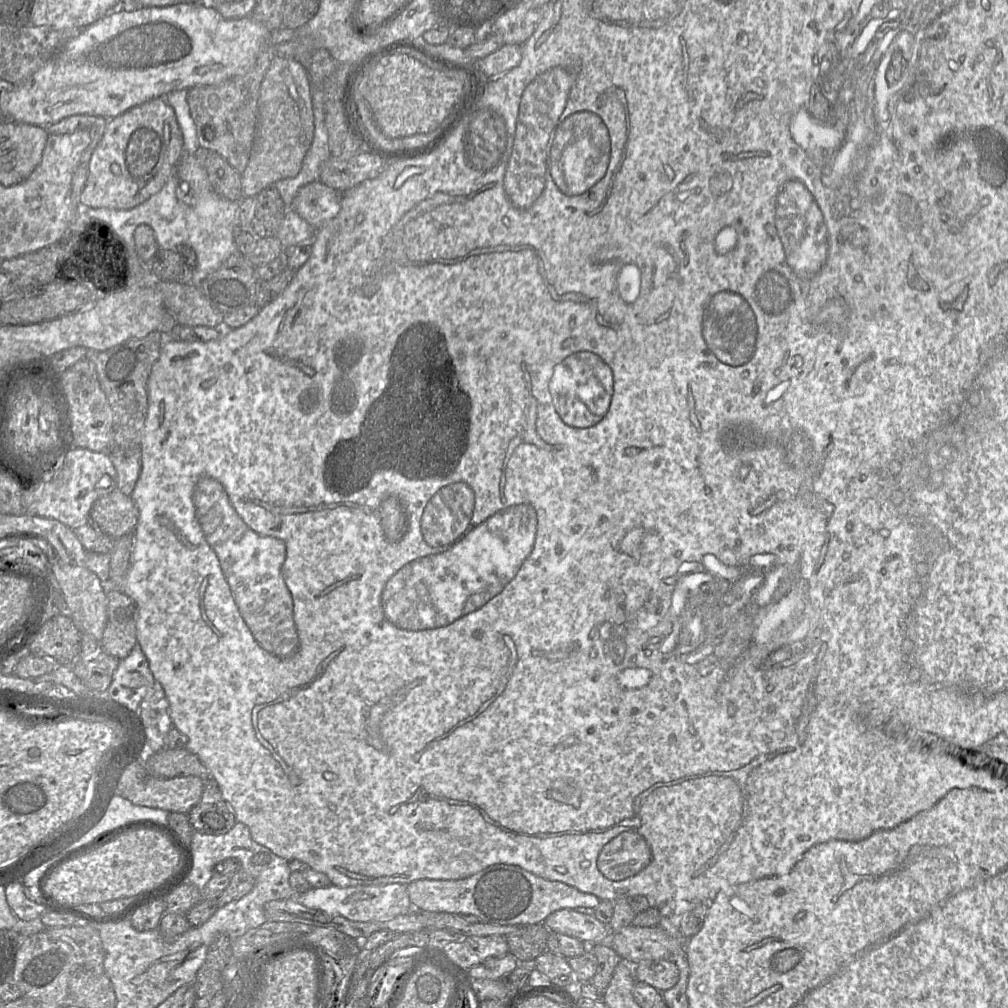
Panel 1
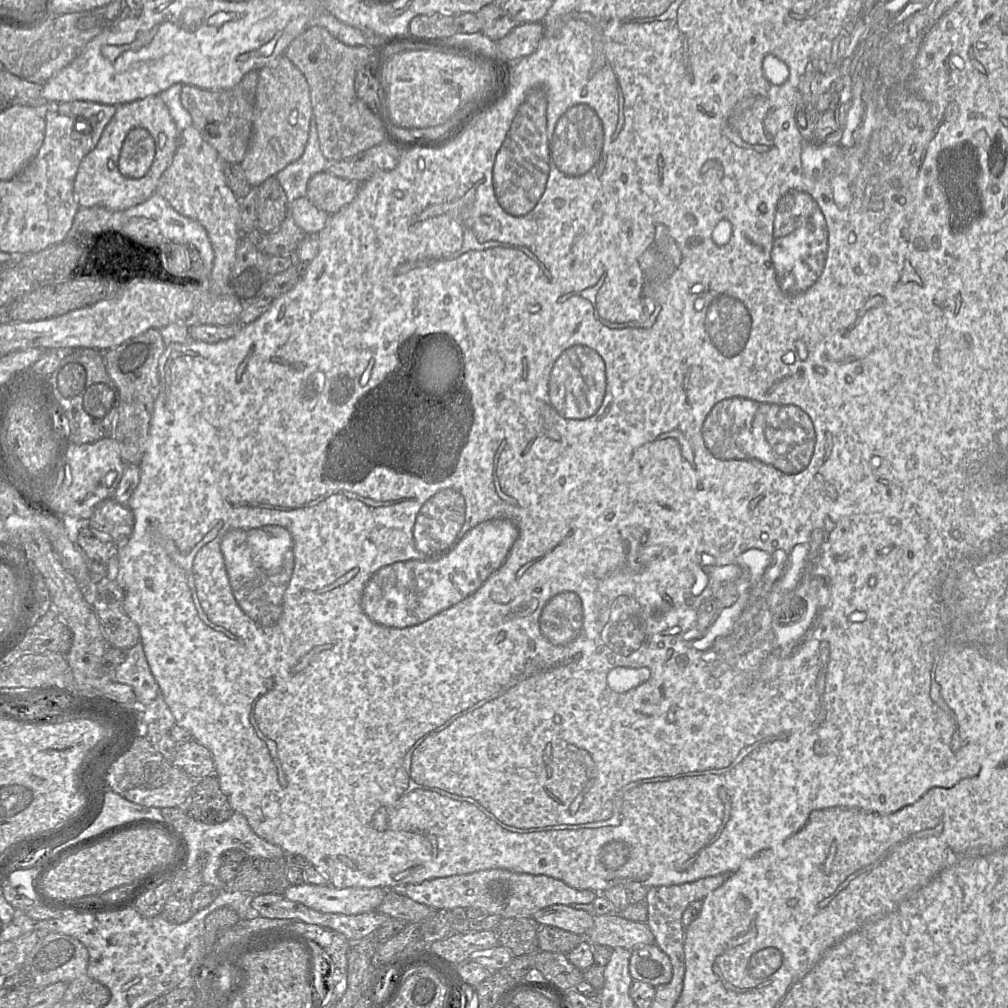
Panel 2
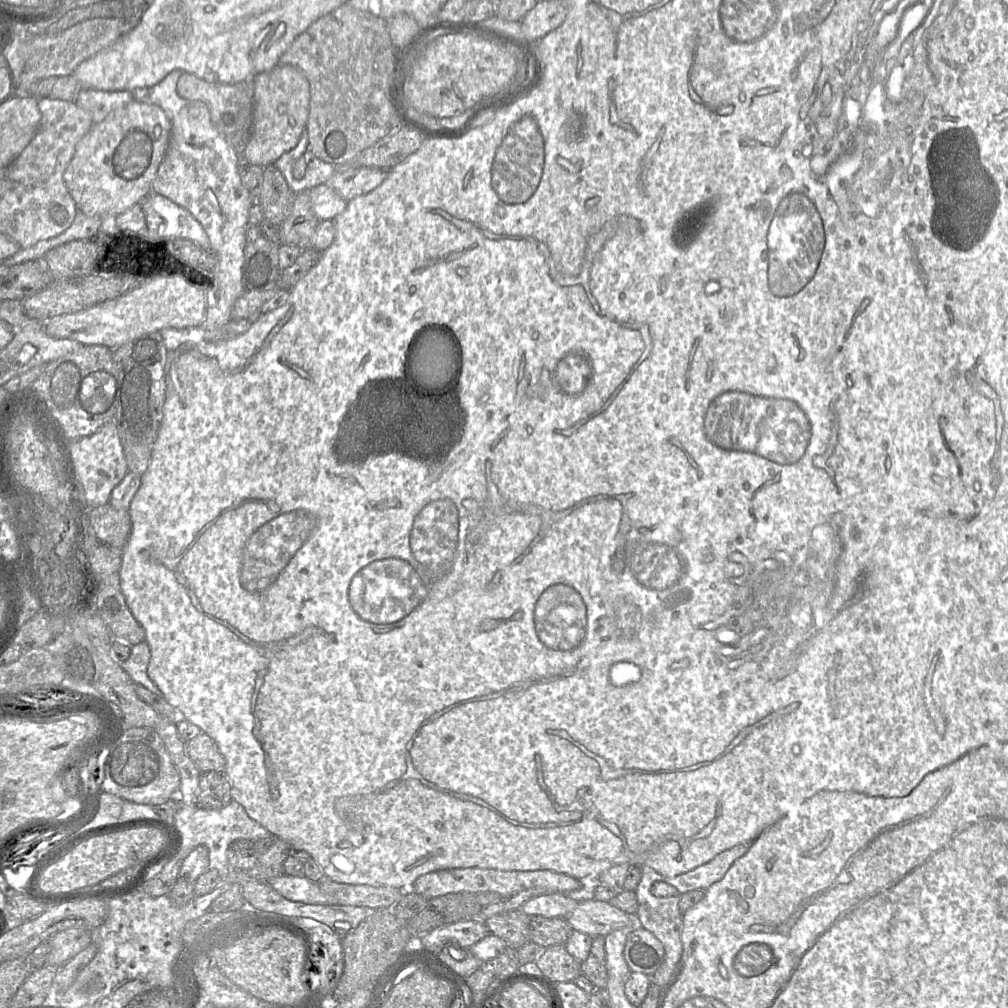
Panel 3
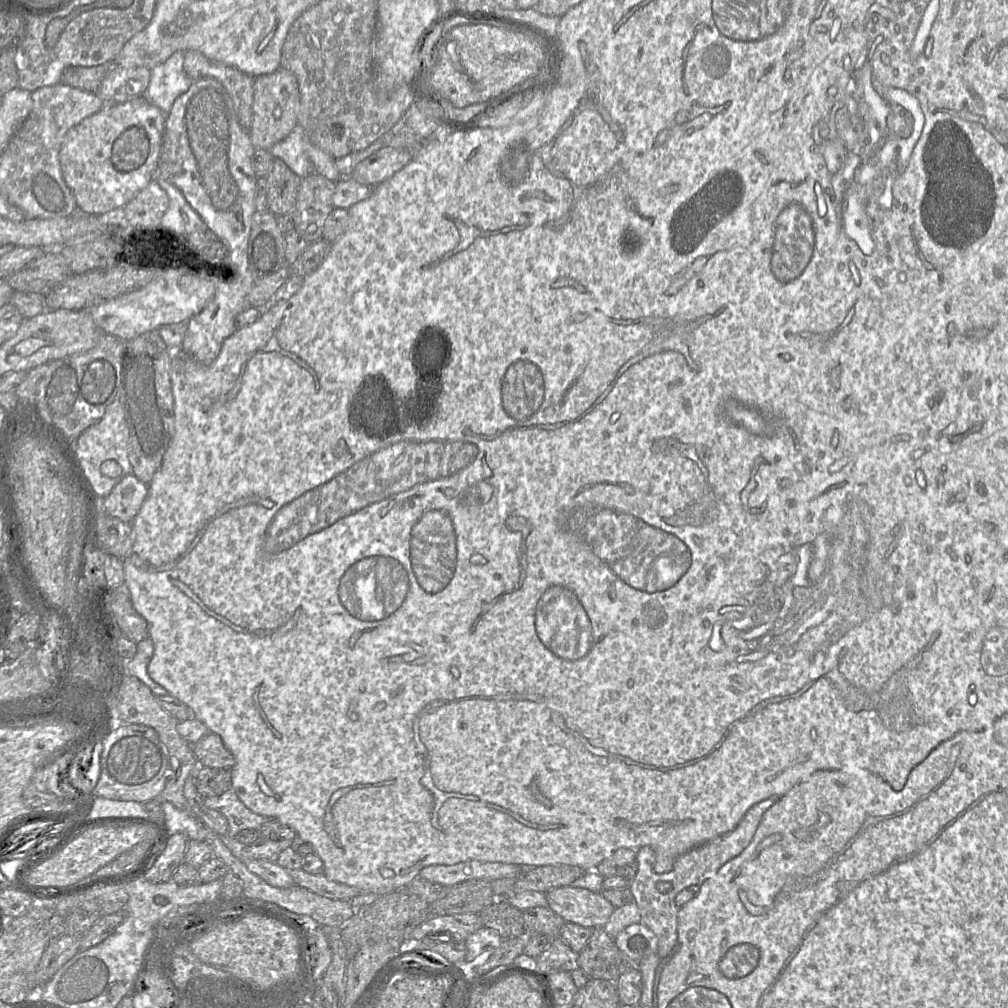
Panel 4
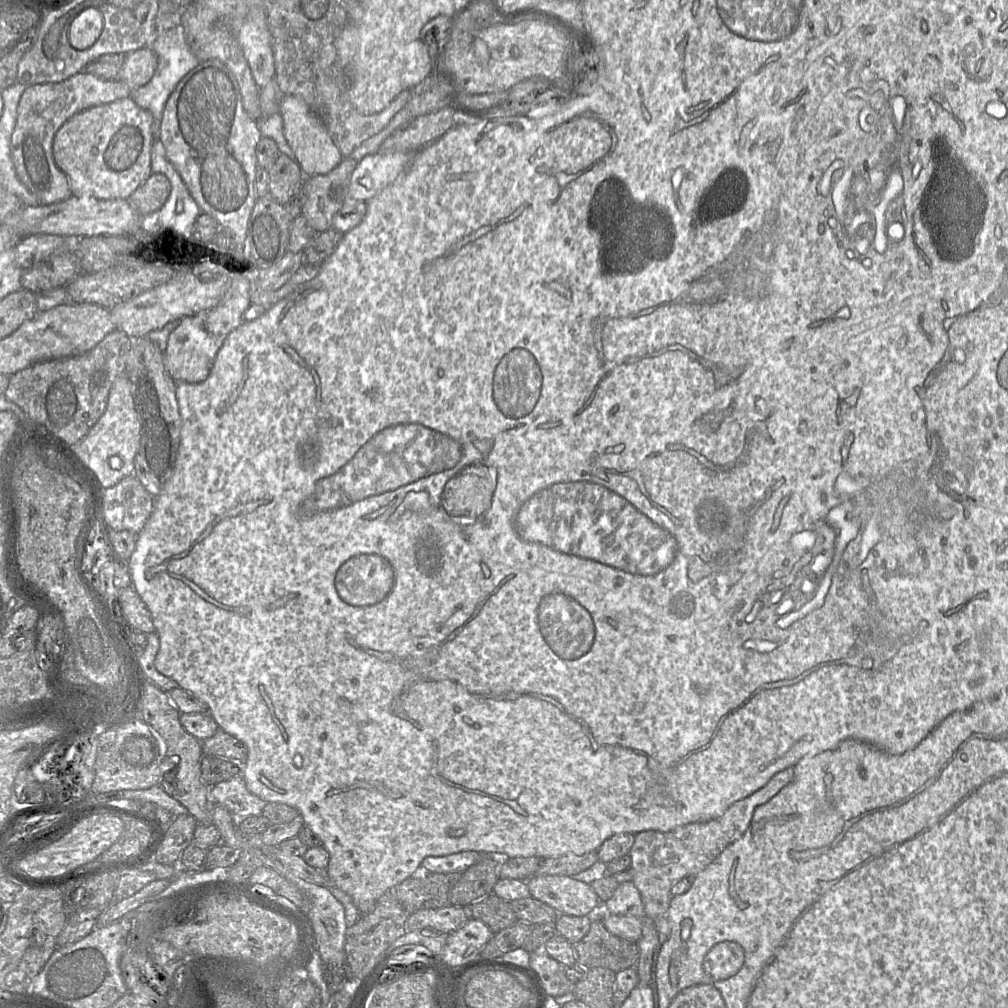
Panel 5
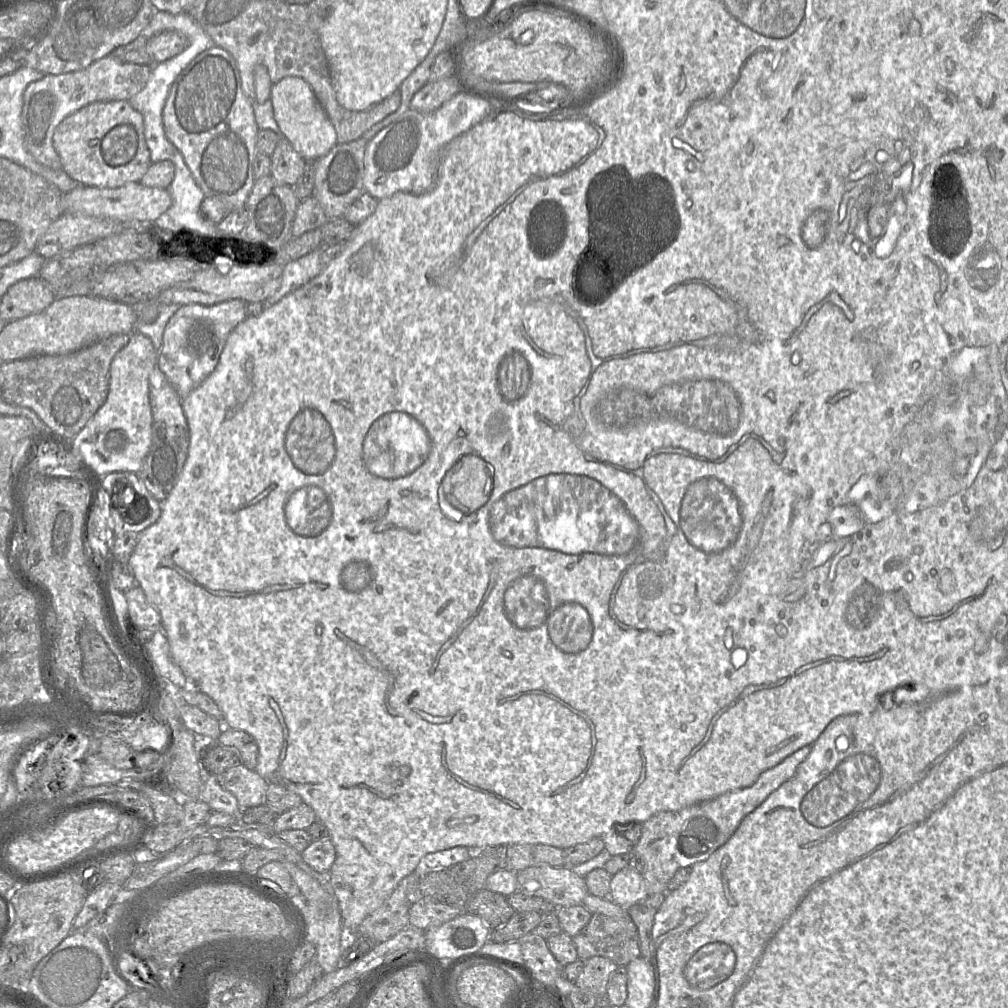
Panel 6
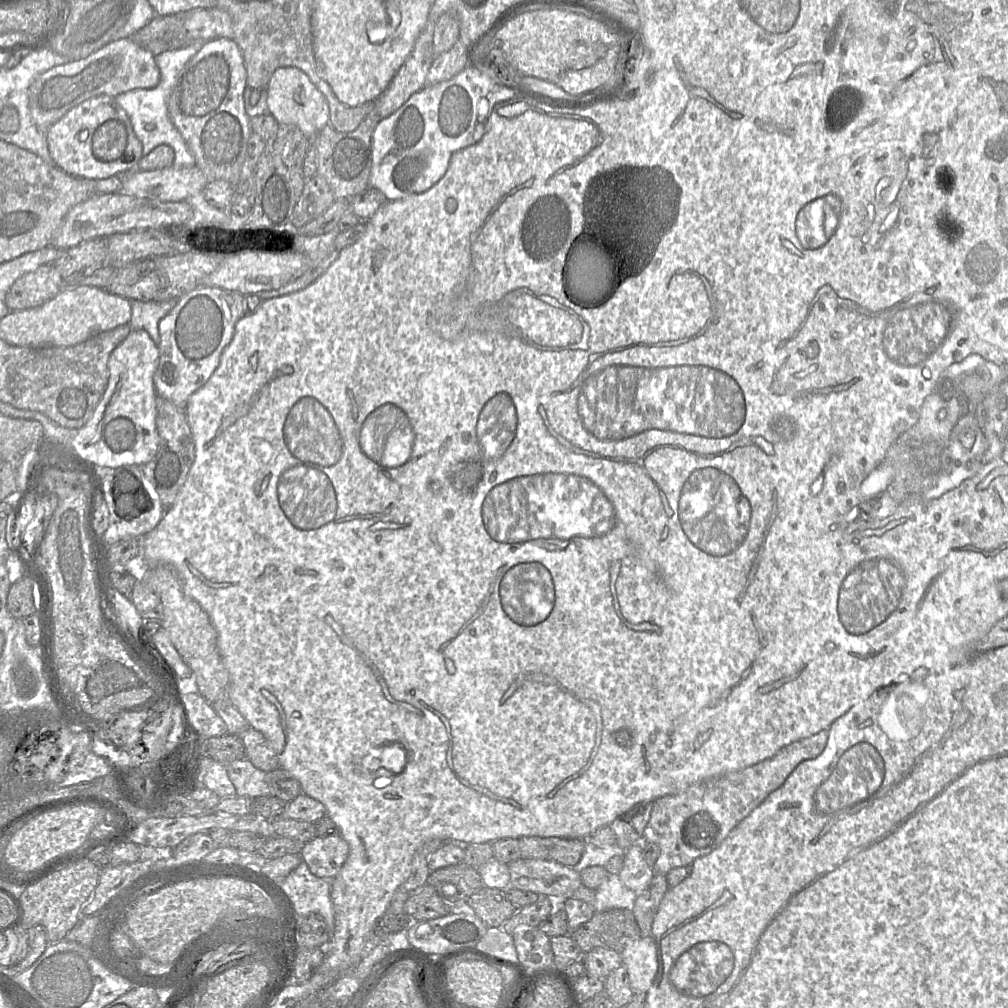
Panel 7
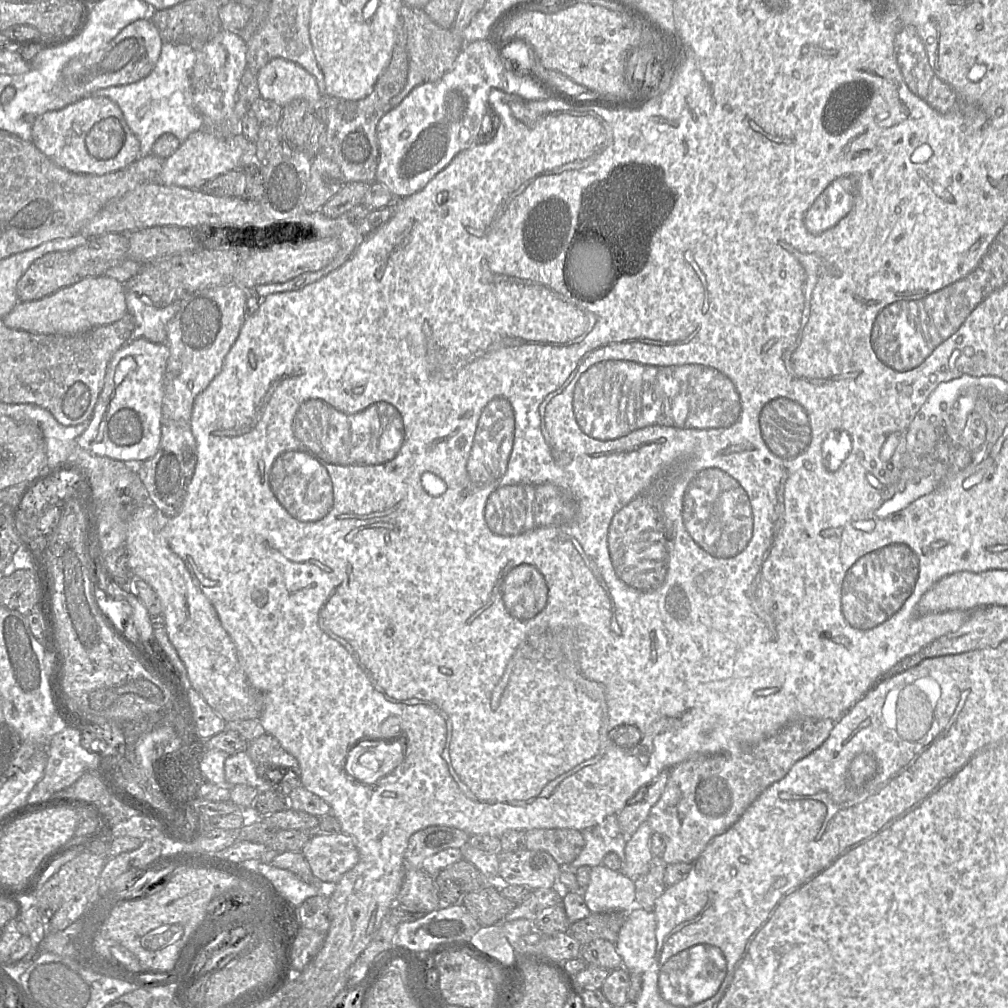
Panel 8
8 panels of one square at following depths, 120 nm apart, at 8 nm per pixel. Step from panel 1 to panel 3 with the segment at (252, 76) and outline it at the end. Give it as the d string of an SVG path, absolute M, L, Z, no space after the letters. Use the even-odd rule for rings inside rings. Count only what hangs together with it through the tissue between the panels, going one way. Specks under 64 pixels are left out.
M182 72L177 83L177 93L188 101L206 103L210 110L212 122L217 130L225 138L229 146L243 158L252 131L254 93L252 81L236 84L211 83L194 74Z

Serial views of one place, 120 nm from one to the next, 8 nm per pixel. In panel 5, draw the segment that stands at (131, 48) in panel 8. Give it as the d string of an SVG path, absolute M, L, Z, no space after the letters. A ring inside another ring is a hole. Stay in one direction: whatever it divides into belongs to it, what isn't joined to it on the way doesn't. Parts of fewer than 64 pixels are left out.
M86 71L62 82L36 84L25 89L18 105L10 153L18 179L36 197L39 204L60 202L72 195L68 178L57 166L53 156L53 140L60 127L78 112L129 98L132 92L120 79L105 80Z

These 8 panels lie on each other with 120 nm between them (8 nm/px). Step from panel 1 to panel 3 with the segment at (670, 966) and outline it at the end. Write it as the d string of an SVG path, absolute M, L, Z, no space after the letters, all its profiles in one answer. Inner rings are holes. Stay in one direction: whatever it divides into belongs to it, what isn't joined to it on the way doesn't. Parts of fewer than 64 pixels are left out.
M640 927L629 933L623 956L631 972L651 977L663 963L664 947L654 934Z

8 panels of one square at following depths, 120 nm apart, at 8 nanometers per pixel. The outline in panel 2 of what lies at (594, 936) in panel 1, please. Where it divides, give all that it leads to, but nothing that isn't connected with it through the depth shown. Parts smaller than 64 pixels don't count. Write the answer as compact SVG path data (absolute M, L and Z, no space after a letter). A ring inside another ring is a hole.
M554 904L533 914L532 918L539 925L558 927L585 936L594 925L594 915L570 905Z

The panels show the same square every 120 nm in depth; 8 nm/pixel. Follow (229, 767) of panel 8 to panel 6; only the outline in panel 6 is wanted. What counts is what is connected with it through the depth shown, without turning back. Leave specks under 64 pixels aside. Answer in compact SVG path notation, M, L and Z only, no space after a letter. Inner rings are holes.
M242 764L218 774L217 781L235 796L240 809L266 804L268 783L256 771Z

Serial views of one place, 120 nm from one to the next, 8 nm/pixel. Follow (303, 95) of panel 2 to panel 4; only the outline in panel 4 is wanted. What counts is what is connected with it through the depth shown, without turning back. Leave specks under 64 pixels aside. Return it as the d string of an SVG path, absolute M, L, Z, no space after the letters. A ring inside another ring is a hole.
M279 68L271 74L255 77L250 138L255 148L269 150L284 139L297 125L300 103L299 87L294 74Z

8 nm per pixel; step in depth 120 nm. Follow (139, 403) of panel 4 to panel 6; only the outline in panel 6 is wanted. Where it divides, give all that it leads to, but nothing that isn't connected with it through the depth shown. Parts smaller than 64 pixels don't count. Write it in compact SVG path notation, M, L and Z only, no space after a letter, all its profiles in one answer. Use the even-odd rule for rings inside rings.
M158 365L149 376L149 397L152 408L152 442L138 474L148 491L162 502L170 495L184 469L189 452L190 430L182 399Z

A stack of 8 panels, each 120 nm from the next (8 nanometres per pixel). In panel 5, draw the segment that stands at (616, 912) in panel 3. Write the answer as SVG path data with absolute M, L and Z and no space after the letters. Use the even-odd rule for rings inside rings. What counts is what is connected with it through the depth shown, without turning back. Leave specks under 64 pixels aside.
M534 875L527 880L532 898L538 899L559 914L596 916L600 900L590 884L565 875Z

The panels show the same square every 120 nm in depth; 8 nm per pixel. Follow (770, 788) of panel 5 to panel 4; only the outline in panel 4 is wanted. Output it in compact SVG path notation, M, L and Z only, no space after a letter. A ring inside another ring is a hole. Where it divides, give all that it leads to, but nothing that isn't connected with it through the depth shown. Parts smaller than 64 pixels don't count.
M770 797L755 804L747 811L734 830L679 856L675 860L673 868L668 872L657 873L654 870L656 853L652 847L643 846L636 850L637 873L628 888L639 908L641 923L652 930L658 939L657 954L661 960L669 957L677 946L679 907L675 903L676 895L687 887L699 886L713 876L727 861L739 855L752 840L764 813L778 799L778 797Z

